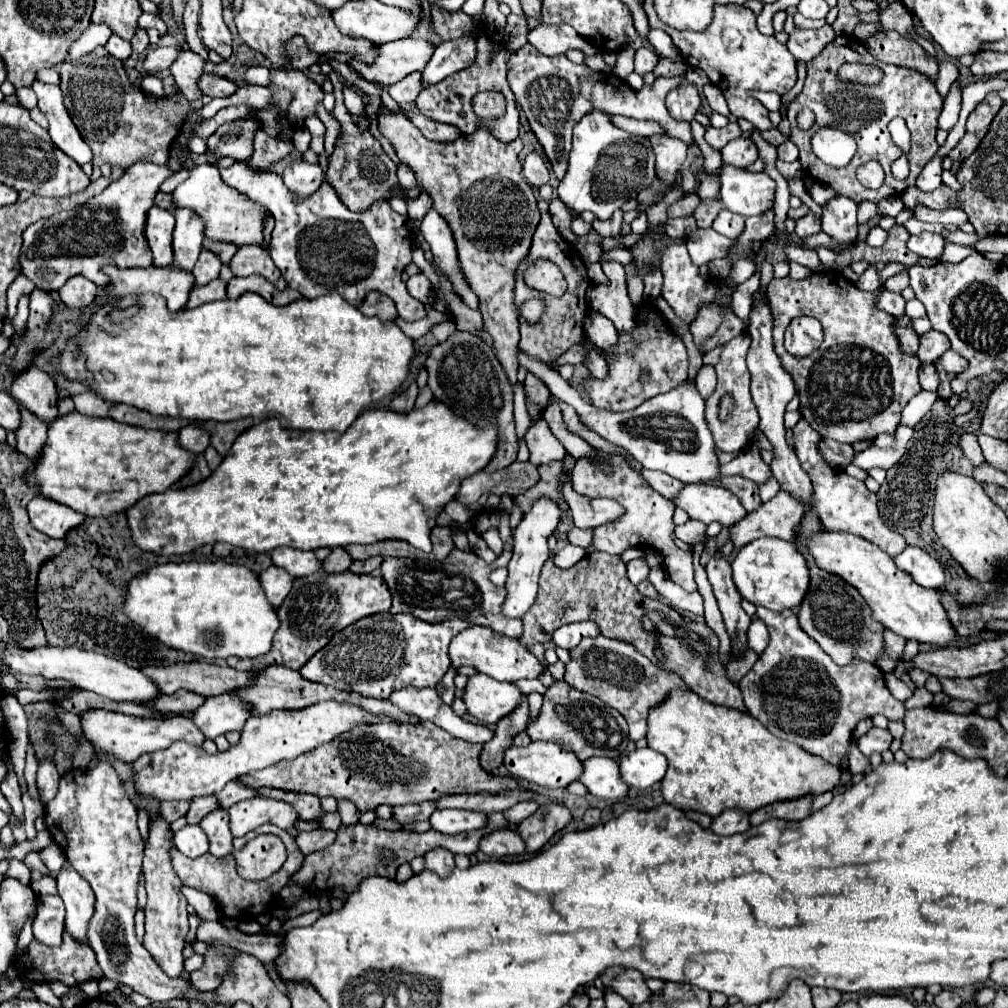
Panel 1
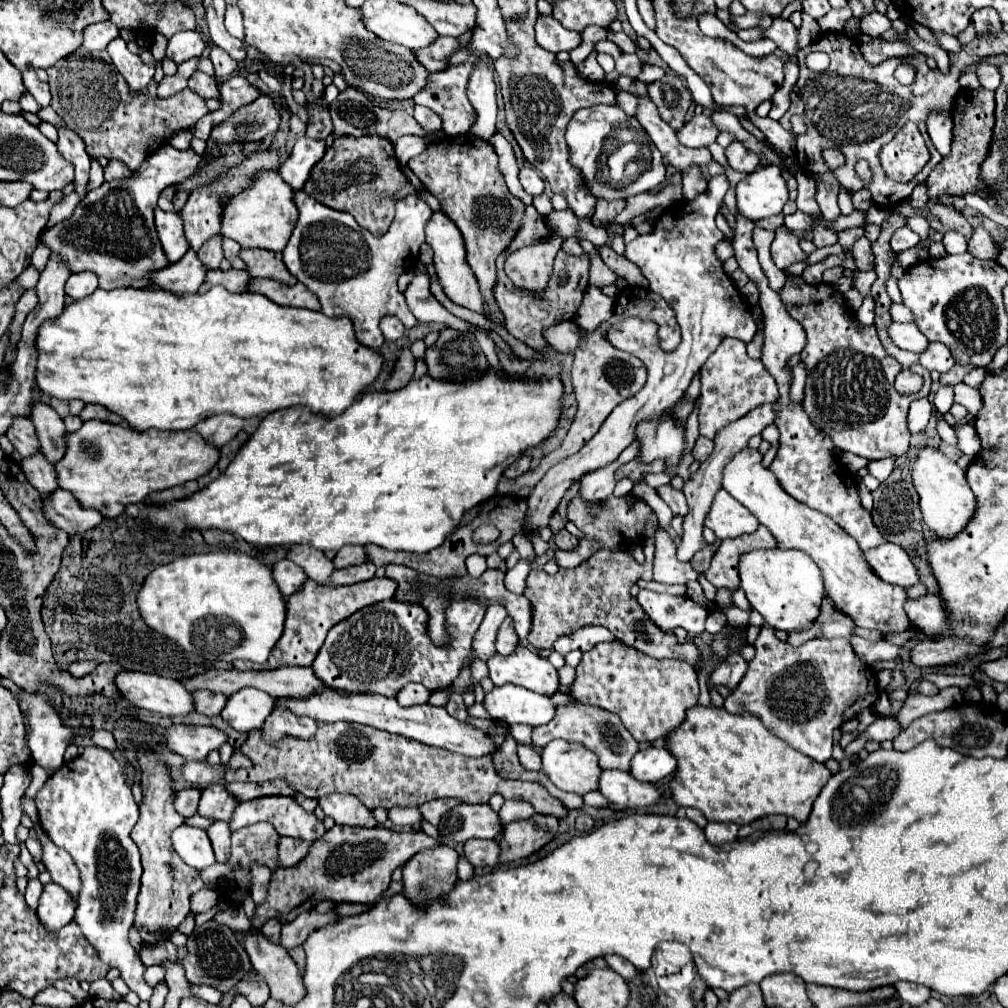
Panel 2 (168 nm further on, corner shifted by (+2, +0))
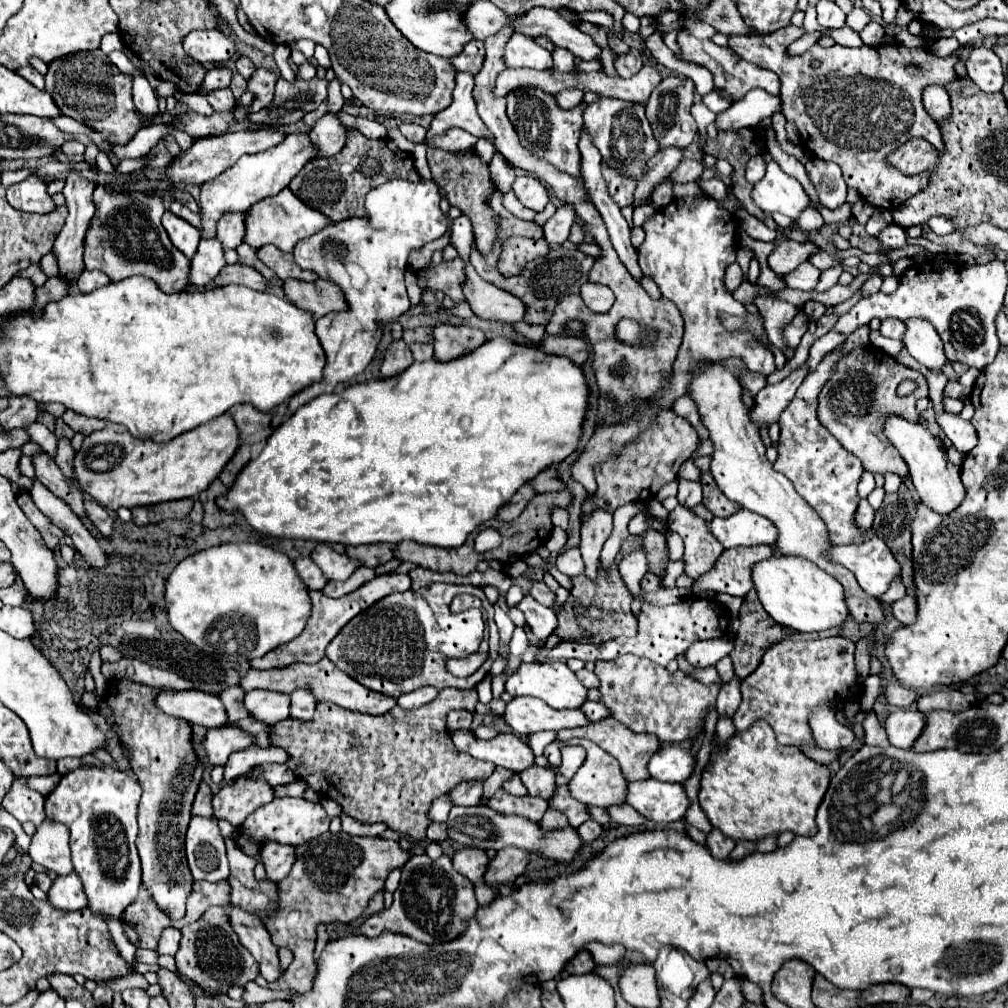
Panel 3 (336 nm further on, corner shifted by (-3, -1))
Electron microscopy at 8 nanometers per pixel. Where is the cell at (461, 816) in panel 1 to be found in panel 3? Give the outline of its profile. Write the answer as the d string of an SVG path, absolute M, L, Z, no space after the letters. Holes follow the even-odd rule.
M487 805L453 807L447 819L447 833L453 841L457 841L463 847L479 847L483 851L489 851L489 849L501 851L505 847L519 847L529 853L537 853L545 859L551 859L555 863L571 863L583 847L583 841L577 829L569 825L557 831L543 831L539 823L533 823L521 815L501 815Z

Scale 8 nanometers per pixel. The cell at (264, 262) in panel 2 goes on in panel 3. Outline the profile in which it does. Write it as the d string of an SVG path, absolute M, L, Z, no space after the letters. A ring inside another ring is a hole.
M263 245L259 249L259 259L275 271L275 275L285 281L285 279L299 279L299 281L315 281L319 275L315 271L305 271L301 269L291 253L279 251L275 245Z

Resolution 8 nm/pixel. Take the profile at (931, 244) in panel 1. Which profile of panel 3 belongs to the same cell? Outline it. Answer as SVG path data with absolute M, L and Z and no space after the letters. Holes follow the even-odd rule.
M895 223L887 225L887 227L877 235L877 239L879 239L883 245L891 247L891 249L895 249L895 247L903 247L903 245L907 243L905 229L899 227L899 225L895 225Z

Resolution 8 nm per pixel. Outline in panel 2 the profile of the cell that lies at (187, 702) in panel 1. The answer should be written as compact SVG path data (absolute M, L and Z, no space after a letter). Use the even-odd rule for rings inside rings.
M206 690L192 692L192 700L194 700L194 710L204 716L218 716L222 706L226 704L226 696L206 692Z

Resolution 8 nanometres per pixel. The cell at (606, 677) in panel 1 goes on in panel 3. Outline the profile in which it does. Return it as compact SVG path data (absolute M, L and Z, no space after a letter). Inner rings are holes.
M623 655L615 663L597 663L595 675L601 681L601 703L611 709L617 721L631 727L635 733L655 733L663 743L683 743L697 739L707 711L715 705L719 689L735 677L729 655L719 660L716 668L719 670L720 685L703 685L687 677L683 671L669 673L665 667L659 667L649 659Z

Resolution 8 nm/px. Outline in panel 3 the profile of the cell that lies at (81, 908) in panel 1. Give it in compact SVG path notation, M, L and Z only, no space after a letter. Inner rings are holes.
M45 819L31 837L29 855L33 863L39 863L55 875L69 875L73 871L69 853L69 829L63 823Z

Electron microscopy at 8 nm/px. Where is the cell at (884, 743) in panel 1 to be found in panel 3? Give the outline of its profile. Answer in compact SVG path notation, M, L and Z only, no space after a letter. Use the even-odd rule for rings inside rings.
M899 709L891 713L885 721L889 743L899 749L911 749L915 741L921 737L923 727L925 727L925 715L917 709L915 711Z

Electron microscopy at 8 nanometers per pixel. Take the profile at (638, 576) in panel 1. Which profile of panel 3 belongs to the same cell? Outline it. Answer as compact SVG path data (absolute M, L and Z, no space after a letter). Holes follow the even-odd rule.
M646 573L641 581L641 587L645 592L655 592L664 587L661 587L660 578L653 573Z

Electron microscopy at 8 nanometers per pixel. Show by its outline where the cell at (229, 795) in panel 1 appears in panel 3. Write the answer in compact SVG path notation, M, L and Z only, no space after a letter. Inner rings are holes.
M295 779L289 785L277 787L275 797L303 797L303 799L309 799L309 801L321 801L319 793L313 791L311 787L307 787L307 783L303 783L301 779Z

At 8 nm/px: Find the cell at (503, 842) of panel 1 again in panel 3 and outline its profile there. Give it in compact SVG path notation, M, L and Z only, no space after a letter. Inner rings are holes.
M465 847L465 849L459 849L453 857L453 867L455 871L459 871L463 877L467 877L471 883L477 883L483 879L483 873L487 869L487 855L485 851L479 851L479 849L471 849L471 847Z

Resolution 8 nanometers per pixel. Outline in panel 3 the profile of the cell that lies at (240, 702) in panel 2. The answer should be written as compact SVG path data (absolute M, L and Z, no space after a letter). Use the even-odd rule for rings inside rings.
M255 689L245 695L245 707L251 711L251 717L267 725L275 725L289 717L291 697L285 693Z

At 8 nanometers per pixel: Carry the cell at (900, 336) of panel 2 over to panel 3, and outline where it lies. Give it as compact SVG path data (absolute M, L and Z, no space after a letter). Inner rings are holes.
M883 319L879 333L883 337L893 337L893 339L903 339L903 321L899 319Z

